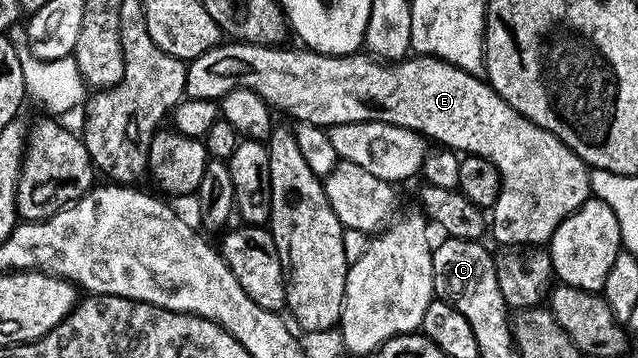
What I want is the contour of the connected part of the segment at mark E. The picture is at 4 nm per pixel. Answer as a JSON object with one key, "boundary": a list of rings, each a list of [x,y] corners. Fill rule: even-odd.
{"boundary":[[[222,42],[199,54],[199,58],[188,61],[185,69],[185,96],[191,100],[215,100],[220,101],[221,97],[226,96],[231,90],[238,86],[250,88],[252,92],[257,92],[259,98],[263,98],[274,109],[282,108],[289,116],[294,116],[294,121],[303,124],[314,124],[320,128],[328,129],[334,124],[350,124],[351,122],[363,122],[364,120],[382,120],[395,126],[410,128],[413,132],[419,132],[430,141],[438,140],[438,145],[452,150],[458,154],[468,154],[470,156],[482,156],[487,162],[491,162],[498,176],[501,177],[501,189],[497,195],[497,201],[493,203],[491,209],[491,236],[498,240],[501,246],[545,246],[549,239],[555,234],[559,222],[563,222],[576,208],[584,206],[586,200],[590,199],[591,189],[589,187],[589,173],[591,171],[588,164],[584,164],[581,159],[572,152],[555,134],[535,126],[523,114],[516,112],[507,101],[498,94],[482,77],[473,76],[465,72],[462,68],[457,68],[449,64],[446,60],[440,60],[434,56],[423,56],[420,54],[410,55],[408,58],[396,62],[386,62],[372,55],[354,54],[352,56],[328,56],[322,52],[312,51],[304,46],[289,48],[290,46],[270,46],[267,44],[247,44],[244,42]]]}

